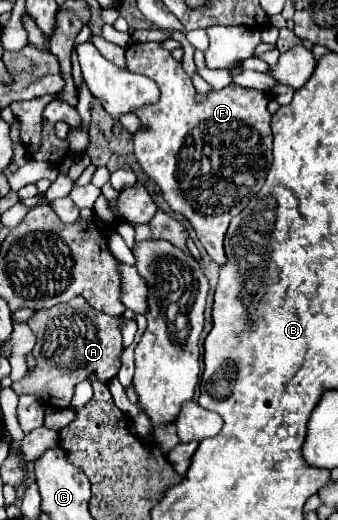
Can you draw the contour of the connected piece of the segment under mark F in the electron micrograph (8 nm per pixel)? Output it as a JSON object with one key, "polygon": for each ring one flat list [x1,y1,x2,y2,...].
{"polygon":[[131,43,125,53,127,69,131,73,141,73,159,83,161,103,157,107,143,107,137,111,141,119,141,129,135,133,135,157,143,171,159,185,163,199,169,203,171,211,183,215,197,233,197,239,217,265,225,265,223,237,229,221,241,213,253,195,263,187,267,171,271,169,271,113,267,111,269,97,263,91,247,89,239,85,227,85,221,91,213,91,207,99,197,101,191,77,183,71,181,61,173,59,167,49,159,43]]}

